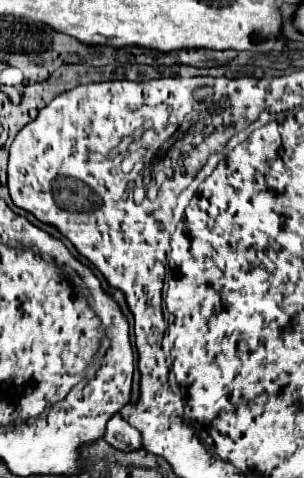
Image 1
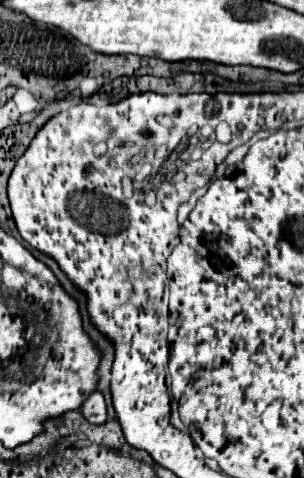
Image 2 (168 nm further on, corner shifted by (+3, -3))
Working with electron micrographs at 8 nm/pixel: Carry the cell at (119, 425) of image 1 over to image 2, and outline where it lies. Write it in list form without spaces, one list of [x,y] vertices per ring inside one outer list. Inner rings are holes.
[[[95,392],[93,396],[89,396],[89,400],[85,402],[85,408],[83,408],[83,416],[91,424],[105,424],[107,422],[107,406],[105,406],[105,398],[101,392]]]

